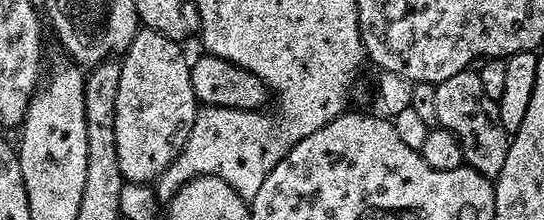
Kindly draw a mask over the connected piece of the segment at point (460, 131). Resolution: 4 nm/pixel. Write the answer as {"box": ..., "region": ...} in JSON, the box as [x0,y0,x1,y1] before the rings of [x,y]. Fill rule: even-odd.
{"box":[435,67,509,179],"region":[[[471,67],[458,71],[457,75],[435,85],[435,90],[438,128],[448,129],[457,143],[461,143],[464,166],[488,179],[499,177],[501,167],[505,167],[509,133],[502,126],[497,102],[485,95],[485,87],[481,87],[478,72]]]}

